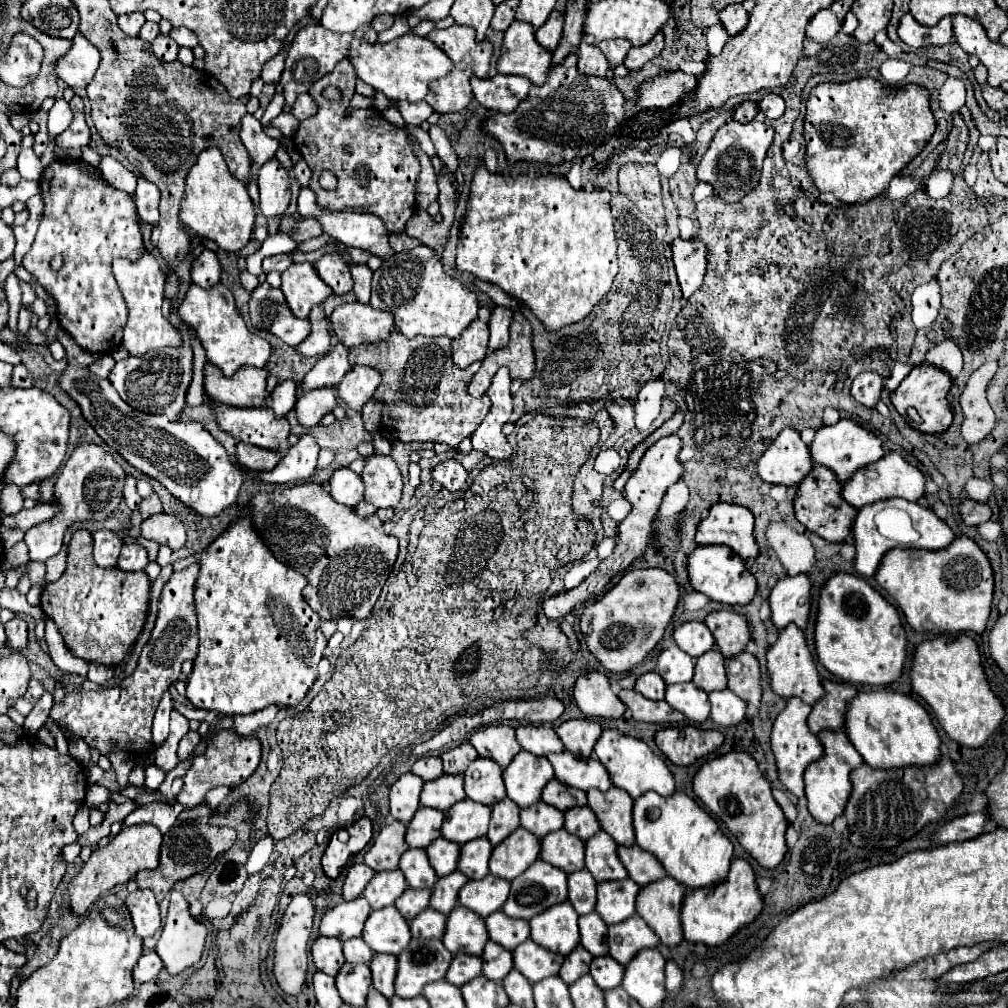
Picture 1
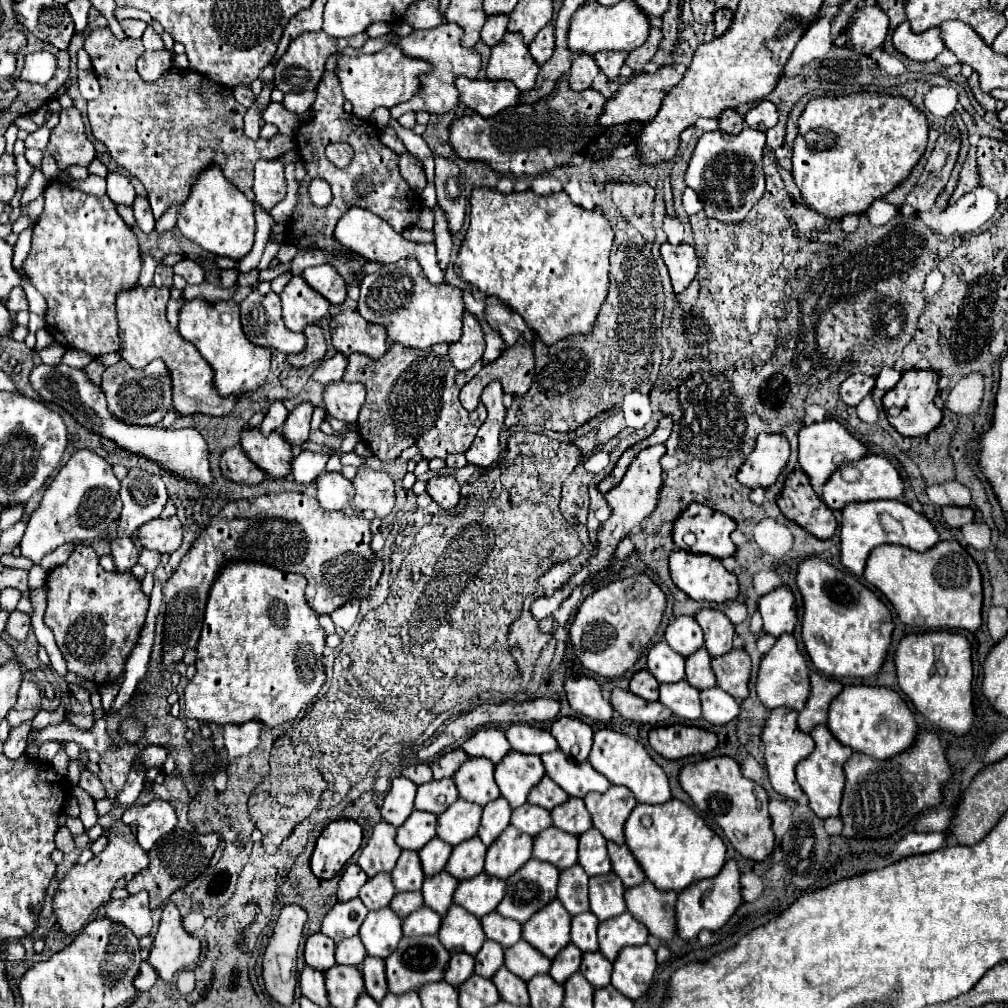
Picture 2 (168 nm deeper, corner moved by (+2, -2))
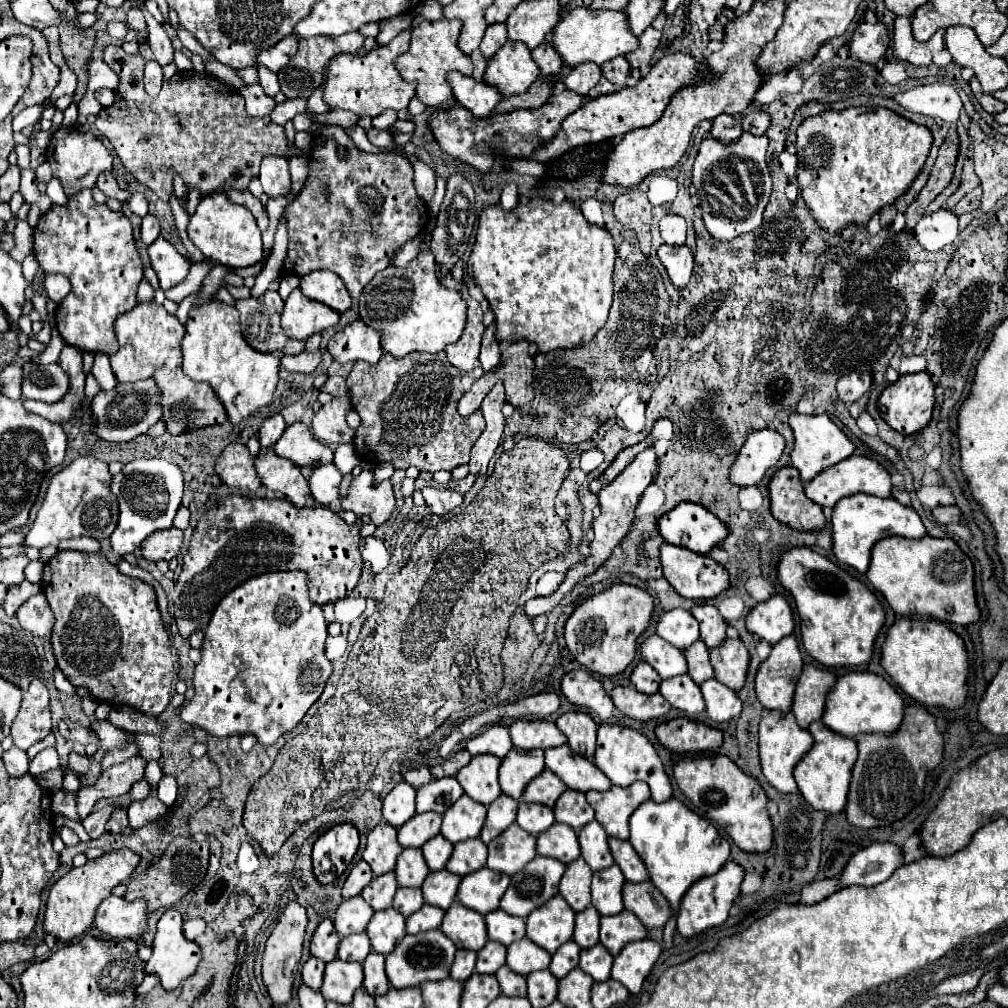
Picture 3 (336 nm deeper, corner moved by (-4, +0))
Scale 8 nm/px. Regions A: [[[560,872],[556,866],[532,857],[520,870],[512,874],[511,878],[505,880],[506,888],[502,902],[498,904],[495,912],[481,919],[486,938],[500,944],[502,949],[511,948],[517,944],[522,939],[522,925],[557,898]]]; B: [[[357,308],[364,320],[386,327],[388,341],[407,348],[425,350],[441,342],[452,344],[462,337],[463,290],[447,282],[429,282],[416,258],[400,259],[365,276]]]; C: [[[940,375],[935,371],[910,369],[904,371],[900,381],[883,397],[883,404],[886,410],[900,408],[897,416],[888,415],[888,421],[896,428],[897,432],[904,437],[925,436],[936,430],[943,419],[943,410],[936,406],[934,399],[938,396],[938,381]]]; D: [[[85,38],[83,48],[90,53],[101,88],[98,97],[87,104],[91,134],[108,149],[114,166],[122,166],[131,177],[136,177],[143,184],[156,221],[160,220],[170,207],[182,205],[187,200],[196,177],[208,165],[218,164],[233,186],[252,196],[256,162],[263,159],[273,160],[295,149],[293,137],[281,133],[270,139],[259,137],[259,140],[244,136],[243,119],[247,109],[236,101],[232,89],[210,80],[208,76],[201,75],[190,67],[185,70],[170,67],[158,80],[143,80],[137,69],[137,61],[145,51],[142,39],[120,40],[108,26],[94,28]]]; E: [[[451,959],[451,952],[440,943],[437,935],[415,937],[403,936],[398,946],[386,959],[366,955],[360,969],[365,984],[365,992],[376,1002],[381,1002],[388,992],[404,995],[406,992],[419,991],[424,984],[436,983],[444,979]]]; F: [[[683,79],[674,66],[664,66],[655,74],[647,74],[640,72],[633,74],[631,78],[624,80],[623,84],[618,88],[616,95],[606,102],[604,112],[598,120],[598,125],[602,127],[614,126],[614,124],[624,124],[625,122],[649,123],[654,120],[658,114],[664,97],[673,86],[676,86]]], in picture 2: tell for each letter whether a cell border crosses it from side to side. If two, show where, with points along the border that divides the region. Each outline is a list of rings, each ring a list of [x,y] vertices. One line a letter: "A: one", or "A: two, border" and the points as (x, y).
A: two, border (496, 911), (506, 917), (515, 919), (521, 925)
B: one
C: one
D: one
E: two, border (385, 959), (385, 980), (389, 991)
F: one

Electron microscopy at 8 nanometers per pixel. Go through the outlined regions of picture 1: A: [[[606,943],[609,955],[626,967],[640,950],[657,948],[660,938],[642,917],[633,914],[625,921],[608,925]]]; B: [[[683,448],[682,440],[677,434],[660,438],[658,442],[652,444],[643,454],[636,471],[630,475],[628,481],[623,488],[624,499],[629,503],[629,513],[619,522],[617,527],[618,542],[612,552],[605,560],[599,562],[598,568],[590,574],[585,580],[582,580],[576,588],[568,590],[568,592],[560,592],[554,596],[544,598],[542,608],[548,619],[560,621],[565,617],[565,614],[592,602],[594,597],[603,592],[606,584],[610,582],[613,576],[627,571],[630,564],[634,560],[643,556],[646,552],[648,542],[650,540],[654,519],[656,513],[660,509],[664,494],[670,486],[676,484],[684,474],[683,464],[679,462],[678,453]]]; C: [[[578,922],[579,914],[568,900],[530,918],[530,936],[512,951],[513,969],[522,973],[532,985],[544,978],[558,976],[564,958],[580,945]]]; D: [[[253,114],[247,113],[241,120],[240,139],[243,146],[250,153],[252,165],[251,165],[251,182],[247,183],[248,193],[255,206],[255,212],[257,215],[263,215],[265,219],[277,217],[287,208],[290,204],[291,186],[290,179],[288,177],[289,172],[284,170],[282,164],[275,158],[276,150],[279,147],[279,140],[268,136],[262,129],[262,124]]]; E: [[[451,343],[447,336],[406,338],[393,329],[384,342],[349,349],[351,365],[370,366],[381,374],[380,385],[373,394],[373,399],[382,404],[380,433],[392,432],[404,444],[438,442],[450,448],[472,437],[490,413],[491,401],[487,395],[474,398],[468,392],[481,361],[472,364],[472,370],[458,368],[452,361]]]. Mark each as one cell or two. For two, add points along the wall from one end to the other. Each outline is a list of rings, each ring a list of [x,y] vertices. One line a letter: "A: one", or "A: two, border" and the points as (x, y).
A: one
B: one
C: two, border (528, 937), (545, 949), (550, 949), (565, 956)
D: two, border (274, 157), (271, 157), (257, 171), (258, 207), (261, 214)
E: one

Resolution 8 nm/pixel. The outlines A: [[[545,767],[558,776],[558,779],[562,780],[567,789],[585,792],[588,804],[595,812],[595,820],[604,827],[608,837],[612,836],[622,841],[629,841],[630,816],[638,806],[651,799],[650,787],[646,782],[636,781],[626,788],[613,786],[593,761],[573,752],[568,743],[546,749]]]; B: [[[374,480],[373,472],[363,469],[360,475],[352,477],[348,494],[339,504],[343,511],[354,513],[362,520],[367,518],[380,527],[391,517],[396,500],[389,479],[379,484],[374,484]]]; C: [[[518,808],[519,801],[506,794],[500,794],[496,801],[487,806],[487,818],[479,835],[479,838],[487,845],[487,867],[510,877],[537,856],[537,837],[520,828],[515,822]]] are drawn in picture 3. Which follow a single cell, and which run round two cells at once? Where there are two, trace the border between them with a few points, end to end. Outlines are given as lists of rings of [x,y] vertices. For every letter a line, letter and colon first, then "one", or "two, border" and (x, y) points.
A: two, border (612, 786), (603, 791), (589, 789), (585, 793)
B: one
C: two, border (514, 820), (501, 833), (487, 845)

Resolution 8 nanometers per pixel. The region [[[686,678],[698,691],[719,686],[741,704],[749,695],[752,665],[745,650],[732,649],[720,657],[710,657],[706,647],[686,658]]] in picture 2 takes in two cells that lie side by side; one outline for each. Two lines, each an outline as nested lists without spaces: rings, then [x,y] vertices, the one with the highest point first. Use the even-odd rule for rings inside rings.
[[[706,647],[699,648],[697,652],[686,658],[686,678],[698,691],[706,690],[717,686],[714,669],[712,669],[712,657]]]
[[[732,649],[724,656],[712,657],[711,664],[717,686],[741,704],[749,695],[748,684],[752,672],[750,655],[745,650]]]

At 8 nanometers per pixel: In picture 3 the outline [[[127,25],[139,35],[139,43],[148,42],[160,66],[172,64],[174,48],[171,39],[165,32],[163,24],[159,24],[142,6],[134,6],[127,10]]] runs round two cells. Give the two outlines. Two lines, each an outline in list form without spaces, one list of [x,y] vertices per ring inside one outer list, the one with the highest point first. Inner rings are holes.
[[[134,6],[127,10],[127,25],[131,30],[135,30],[139,35],[139,43],[146,41],[146,19],[144,8],[142,6]]]
[[[144,11],[147,31],[146,41],[155,56],[155,61],[160,66],[172,64],[174,48],[172,47],[171,39],[165,32],[163,24],[159,24],[148,11]]]

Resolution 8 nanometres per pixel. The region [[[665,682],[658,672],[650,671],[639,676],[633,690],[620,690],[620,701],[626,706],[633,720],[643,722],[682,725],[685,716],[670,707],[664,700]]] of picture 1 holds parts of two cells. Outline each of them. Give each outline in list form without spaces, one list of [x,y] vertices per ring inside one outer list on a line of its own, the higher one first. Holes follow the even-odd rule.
[[[650,671],[639,676],[636,680],[634,690],[650,700],[664,700],[665,682],[658,672]]]
[[[622,689],[617,693],[617,696],[626,706],[629,716],[640,723],[666,722],[682,725],[685,721],[685,716],[670,707],[665,700],[650,700],[634,689]]]

